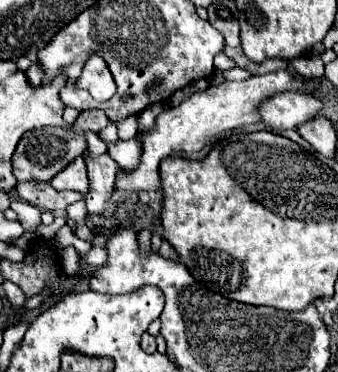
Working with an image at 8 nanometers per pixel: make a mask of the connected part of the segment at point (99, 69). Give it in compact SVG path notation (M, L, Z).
M92 55L86 61L82 75L76 81L76 87L88 89L94 99L110 99L116 93L116 83L110 75L108 65L104 63L104 59L100 55Z

